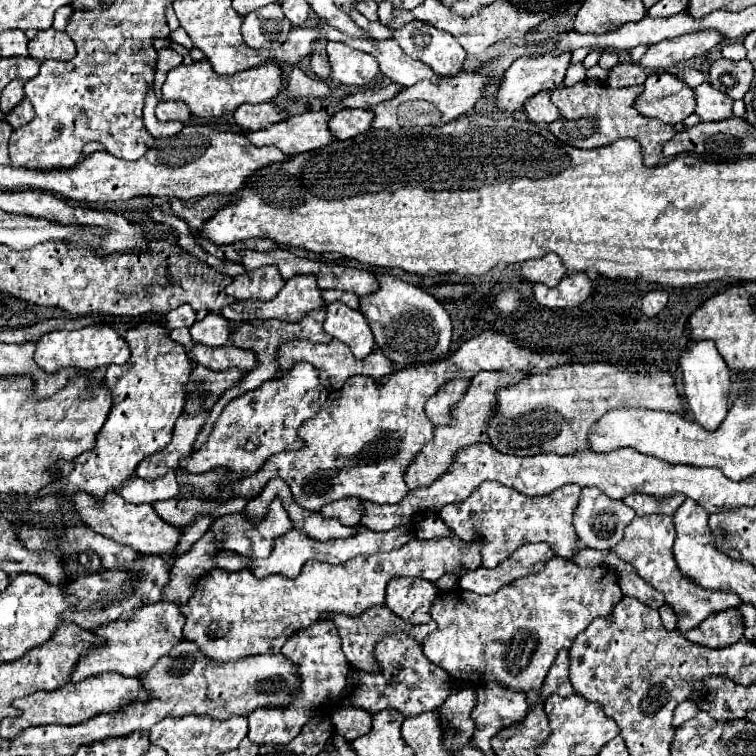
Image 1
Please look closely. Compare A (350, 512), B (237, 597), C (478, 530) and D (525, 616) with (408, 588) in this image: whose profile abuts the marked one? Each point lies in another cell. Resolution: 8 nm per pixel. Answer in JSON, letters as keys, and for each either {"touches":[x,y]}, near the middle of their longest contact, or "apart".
{"A":"apart","B":{"touches":[405,576]},"C":"apart","D":{"touches":[431,605]}}

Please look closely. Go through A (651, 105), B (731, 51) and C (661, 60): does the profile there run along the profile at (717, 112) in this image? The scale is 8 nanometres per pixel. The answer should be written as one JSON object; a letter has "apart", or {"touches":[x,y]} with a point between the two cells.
{"A":{"touches":[695,100]},"B":"apart","C":"apart"}

